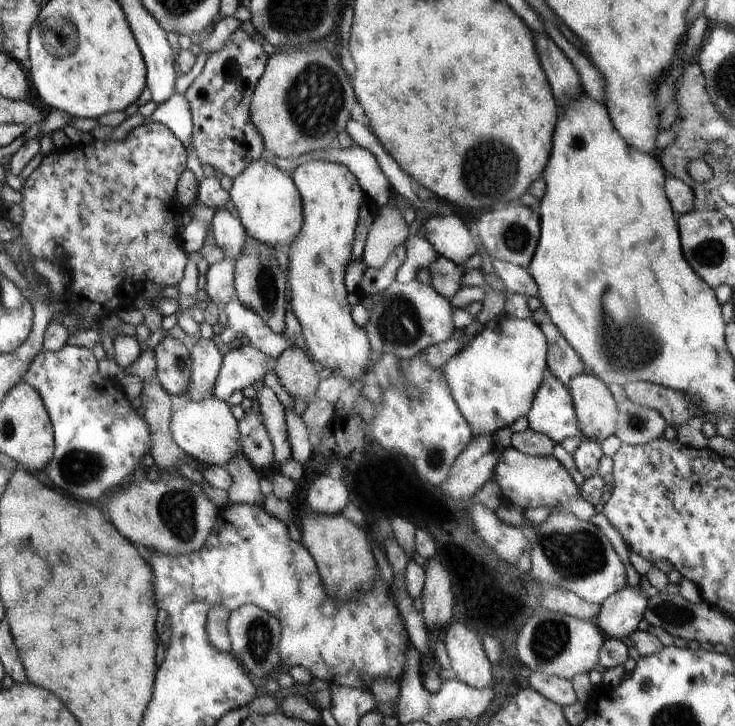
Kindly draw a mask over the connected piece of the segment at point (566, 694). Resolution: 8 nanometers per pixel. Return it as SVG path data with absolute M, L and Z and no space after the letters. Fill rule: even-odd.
M532 671L528 682L530 682L530 686L536 692L539 692L542 696L559 704L561 707L570 706L570 704L574 704L577 700L572 683L563 678Z

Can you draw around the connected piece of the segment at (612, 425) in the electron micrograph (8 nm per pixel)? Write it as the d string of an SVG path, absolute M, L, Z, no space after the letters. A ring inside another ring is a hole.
M588 371L572 377L568 388L583 437L600 442L614 435L618 424L618 409L610 389Z

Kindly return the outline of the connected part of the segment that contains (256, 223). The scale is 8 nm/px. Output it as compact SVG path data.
M269 153L252 161L238 176L235 176L229 198L234 202L240 222L248 236L278 250L287 249L296 240L303 227L303 204L300 193L289 172L271 164Z

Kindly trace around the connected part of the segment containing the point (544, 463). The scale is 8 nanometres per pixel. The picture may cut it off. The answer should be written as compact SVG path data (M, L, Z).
M514 447L507 448L499 454L496 461L495 477L504 504L516 505L523 511L544 506L550 508L550 515L569 514L589 523L593 522L596 515L594 505L586 501L570 472L552 454L534 456Z

